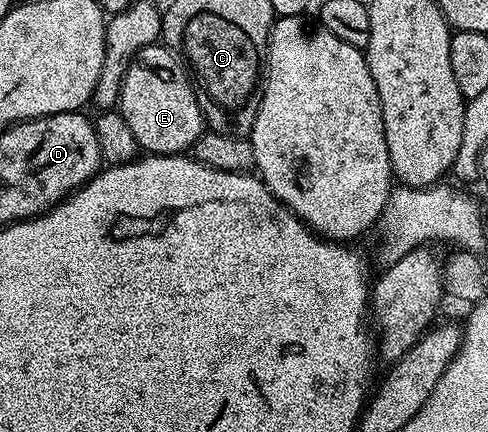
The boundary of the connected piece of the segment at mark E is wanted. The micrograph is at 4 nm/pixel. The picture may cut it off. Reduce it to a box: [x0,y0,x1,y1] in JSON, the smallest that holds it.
[117,44,205,157]

